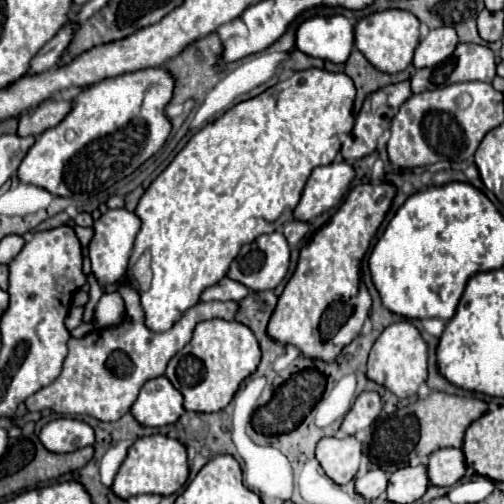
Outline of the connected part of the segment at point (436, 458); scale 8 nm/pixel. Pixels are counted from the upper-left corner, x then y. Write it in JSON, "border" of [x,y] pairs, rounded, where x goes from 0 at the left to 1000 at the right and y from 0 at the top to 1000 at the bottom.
{"border":[[[873,889],[849,913],[849,952],[861,964],[897,964],[925,933],[925,905],[913,889]]]}

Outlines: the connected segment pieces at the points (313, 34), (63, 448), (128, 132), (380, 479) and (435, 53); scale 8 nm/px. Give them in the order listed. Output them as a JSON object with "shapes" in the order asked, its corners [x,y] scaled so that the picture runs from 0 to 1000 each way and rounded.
{"shapes":[[[[679,28],[615,32],[587,60],[587,95],[611,111],[667,127],[687,123],[702,91],[702,56]]],[[[115,829],[79,853],[79,877],[99,897],[147,897],[187,881],[187,853],[151,829]]],[[[329,131],[250,143],[175,171],[147,194],[131,234],[71,274],[36,333],[36,353],[147,397],[214,377],[325,290],[341,258],[329,210],[345,171],[349,159]]],[[[742,929],[722,944],[706,948],[706,976],[730,992],[742,992],[754,980],[762,980],[766,964],[770,964],[770,940],[758,929]]],[[[861,56],[849,63],[849,71],[829,87],[829,95],[821,99],[821,135],[845,135],[845,131],[865,131],[877,119],[885,119],[893,111],[893,103],[901,103],[909,87],[909,71],[901,63],[901,56]]]]}

